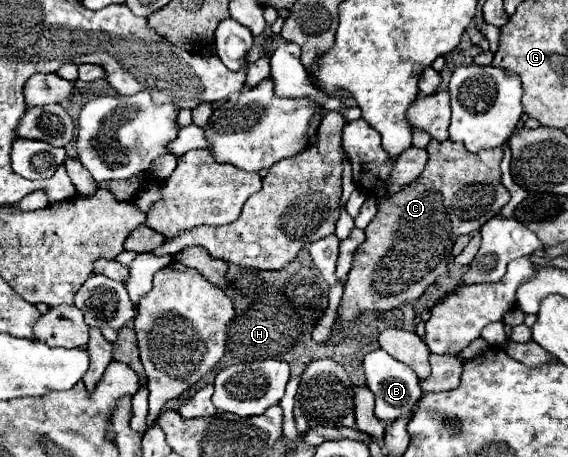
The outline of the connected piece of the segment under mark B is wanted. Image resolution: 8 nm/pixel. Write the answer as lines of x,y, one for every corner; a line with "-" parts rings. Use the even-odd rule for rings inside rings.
382,349
370,351
364,357
362,365
364,365
364,375
366,375
366,387
376,395
374,413
380,421
390,423
390,421
402,417
404,413
412,413
418,399
422,397
422,389
420,389
420,381
416,377
416,373
408,365
396,361
392,355
388,355

